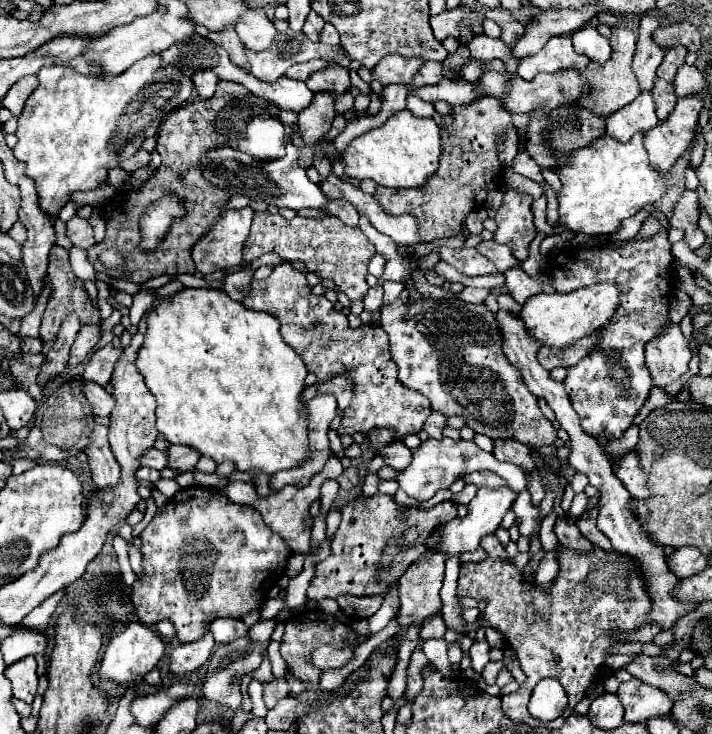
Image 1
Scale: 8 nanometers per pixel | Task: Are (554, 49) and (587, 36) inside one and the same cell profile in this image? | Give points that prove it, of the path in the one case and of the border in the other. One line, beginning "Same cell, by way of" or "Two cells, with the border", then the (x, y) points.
Two cells, with the border (570, 35), (575, 52), (585, 55), (590, 61)

